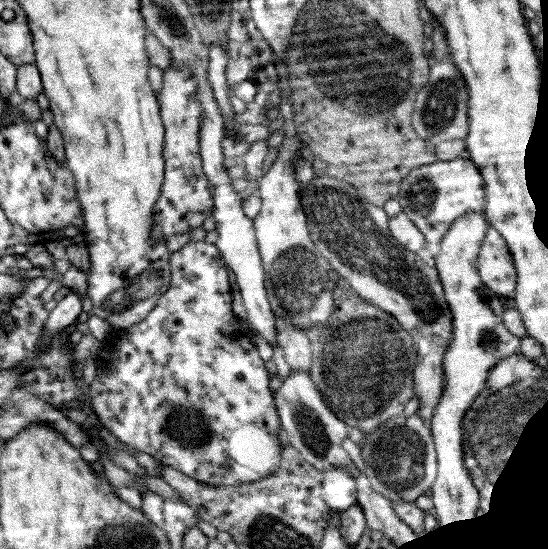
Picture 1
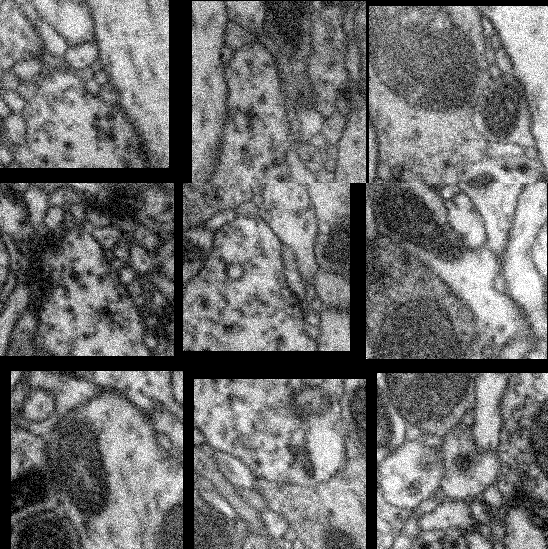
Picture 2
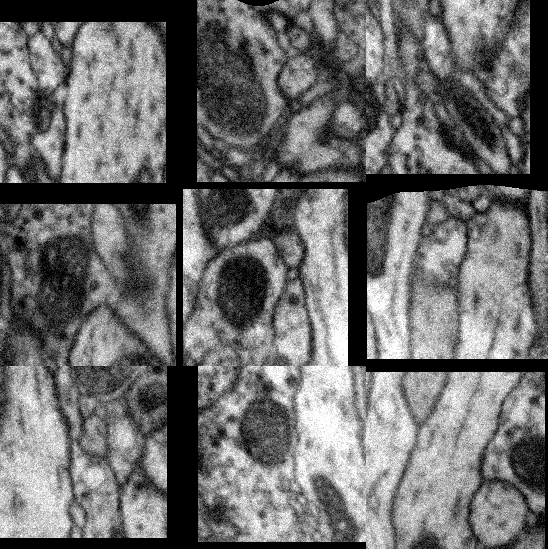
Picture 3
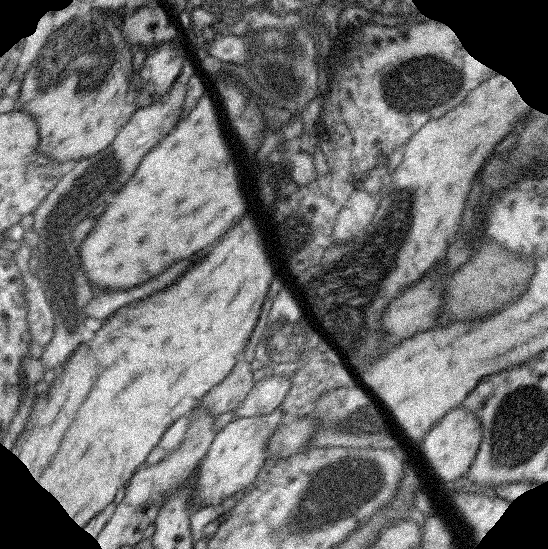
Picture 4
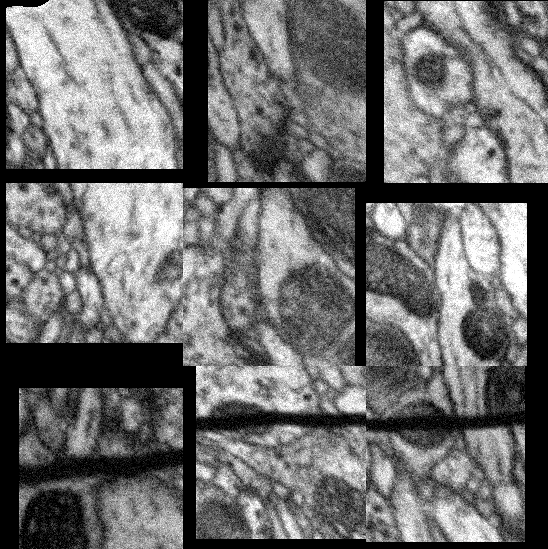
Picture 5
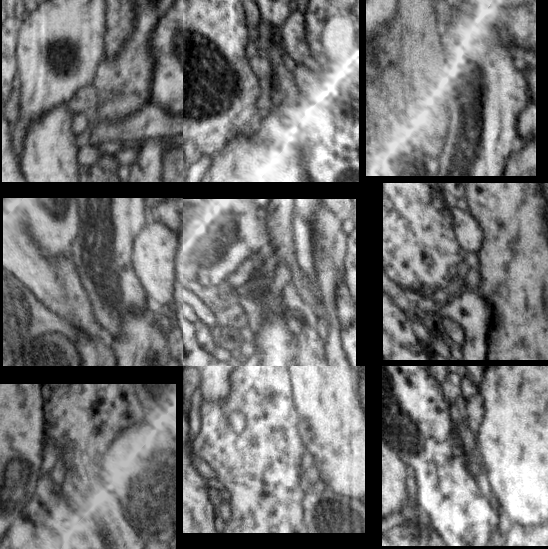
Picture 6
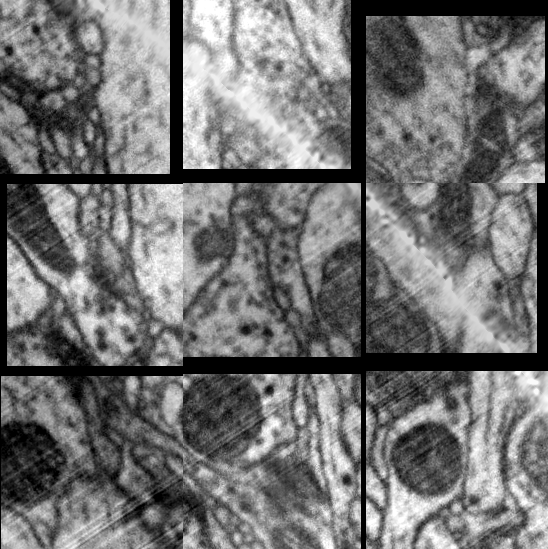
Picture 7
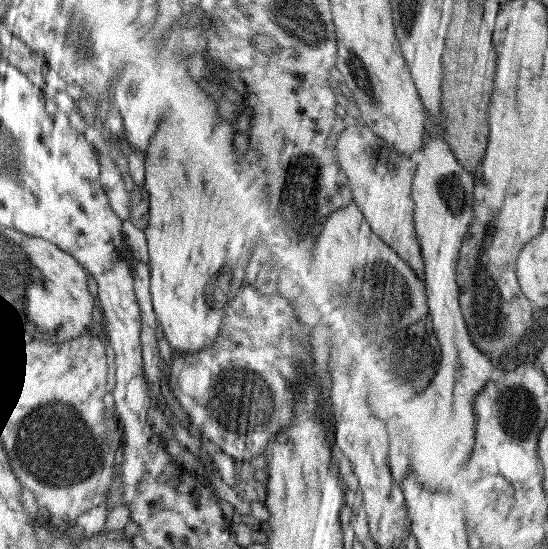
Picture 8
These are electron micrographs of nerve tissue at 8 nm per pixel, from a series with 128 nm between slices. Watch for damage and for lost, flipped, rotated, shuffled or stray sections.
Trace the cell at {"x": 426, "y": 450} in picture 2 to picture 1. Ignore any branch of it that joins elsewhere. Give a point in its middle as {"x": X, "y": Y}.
{"x": 339, "y": 491}

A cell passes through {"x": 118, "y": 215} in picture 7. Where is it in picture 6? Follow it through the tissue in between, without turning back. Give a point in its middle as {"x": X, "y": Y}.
{"x": 471, "y": 311}

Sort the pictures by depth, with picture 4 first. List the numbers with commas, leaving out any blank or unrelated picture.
4, 3, 8, 6, 7, 5, 1, 2

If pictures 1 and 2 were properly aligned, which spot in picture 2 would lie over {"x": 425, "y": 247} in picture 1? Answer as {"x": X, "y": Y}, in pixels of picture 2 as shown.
{"x": 483, "y": 228}

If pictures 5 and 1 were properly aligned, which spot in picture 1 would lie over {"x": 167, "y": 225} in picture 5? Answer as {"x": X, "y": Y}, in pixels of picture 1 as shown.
{"x": 150, "y": 241}

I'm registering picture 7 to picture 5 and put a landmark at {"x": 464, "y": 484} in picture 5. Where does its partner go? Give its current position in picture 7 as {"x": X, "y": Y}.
{"x": 456, "y": 537}

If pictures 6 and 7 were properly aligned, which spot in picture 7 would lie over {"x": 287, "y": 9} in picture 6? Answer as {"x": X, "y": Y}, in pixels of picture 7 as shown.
{"x": 121, "y": 380}

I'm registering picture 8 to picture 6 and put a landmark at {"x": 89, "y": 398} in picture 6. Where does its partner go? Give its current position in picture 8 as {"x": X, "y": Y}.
{"x": 303, "y": 163}

